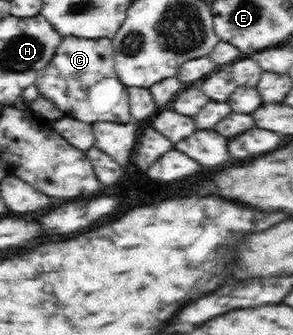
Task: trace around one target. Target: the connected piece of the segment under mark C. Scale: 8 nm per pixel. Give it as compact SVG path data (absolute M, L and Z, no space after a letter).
M78 36L64 37L53 60L42 70L35 82L41 95L53 101L64 112L64 116L71 116L81 122L135 122L131 115L128 86L116 75L115 47L111 46L111 42L110 38L85 40Z

